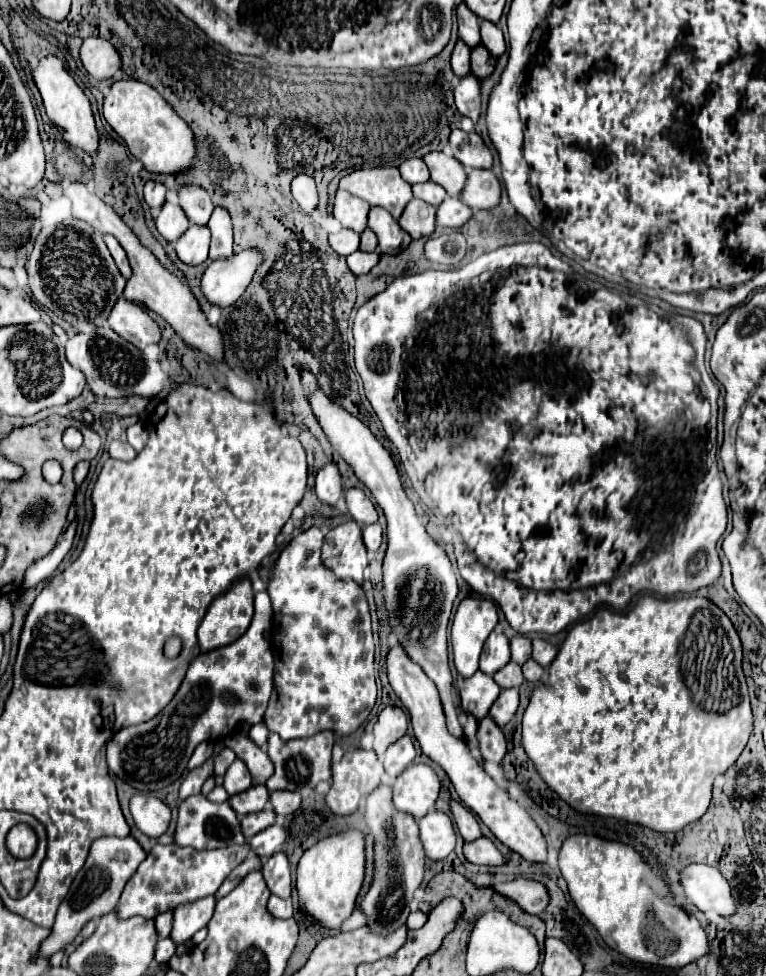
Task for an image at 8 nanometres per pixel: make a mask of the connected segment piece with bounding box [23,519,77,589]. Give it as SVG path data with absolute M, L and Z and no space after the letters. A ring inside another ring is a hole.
M77 519L71 521L71 525L67 527L67 531L61 535L59 543L55 545L55 549L51 553L47 553L47 557L41 557L37 559L25 573L25 579L23 579L23 589L31 589L35 587L37 583L49 579L55 569L59 567L59 563L65 559L65 555L71 551L71 545L73 545L73 537L75 537L75 529L77 529Z

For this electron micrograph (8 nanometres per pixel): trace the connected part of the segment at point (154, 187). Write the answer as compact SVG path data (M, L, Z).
M147 181L145 183L145 201L147 201L147 205L151 207L151 211L153 211L153 215L161 209L161 205L163 205L163 201L165 201L165 185L163 183L159 183L159 181Z

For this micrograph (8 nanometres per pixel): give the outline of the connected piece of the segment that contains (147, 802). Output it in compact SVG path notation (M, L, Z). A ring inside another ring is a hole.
M135 795L131 799L135 825L149 837L161 837L171 823L171 809L153 795Z

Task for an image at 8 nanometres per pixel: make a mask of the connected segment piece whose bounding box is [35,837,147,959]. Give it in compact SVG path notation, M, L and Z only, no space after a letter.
M101 837L101 839L93 841L83 869L73 879L73 885L71 885L67 897L63 899L63 903L59 907L59 913L57 913L55 925L51 929L51 935L39 945L39 951L37 951L35 957L47 957L49 959L57 951L71 945L73 939L81 933L81 929L93 917L103 917L103 915L115 911L115 905L119 901L119 895L121 895L125 883L137 871L139 863L145 857L147 857L147 853L143 851L143 847L133 837L123 837L123 839L119 839L119 837Z

